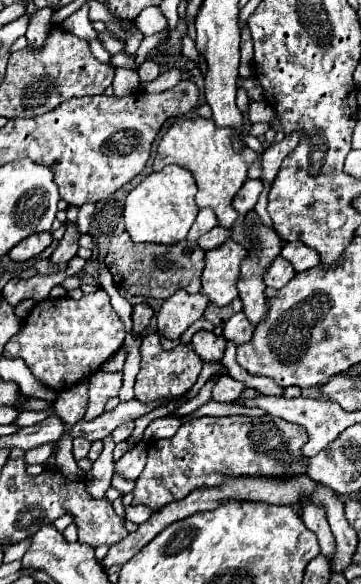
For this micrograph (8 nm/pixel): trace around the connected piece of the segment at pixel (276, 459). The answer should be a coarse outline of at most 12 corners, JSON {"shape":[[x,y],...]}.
{"shape":[[196,417],[148,443],[132,505],[304,473],[306,429]]}

